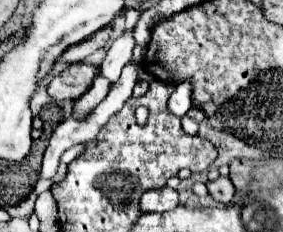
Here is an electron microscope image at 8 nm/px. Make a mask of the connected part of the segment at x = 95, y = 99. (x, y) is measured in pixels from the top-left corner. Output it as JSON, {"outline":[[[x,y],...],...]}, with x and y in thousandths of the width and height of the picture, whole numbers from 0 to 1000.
{"outline":[[[346,319],[332,362],[325,362],[325,379],[283,431],[269,431],[269,448],[261,448],[261,509],[283,517],[311,483],[325,483],[382,414],[382,397],[389,397],[389,353],[360,319]]]}

